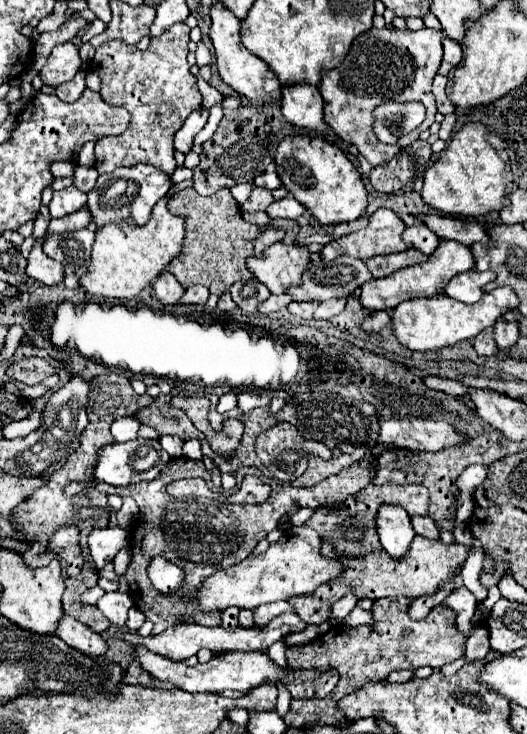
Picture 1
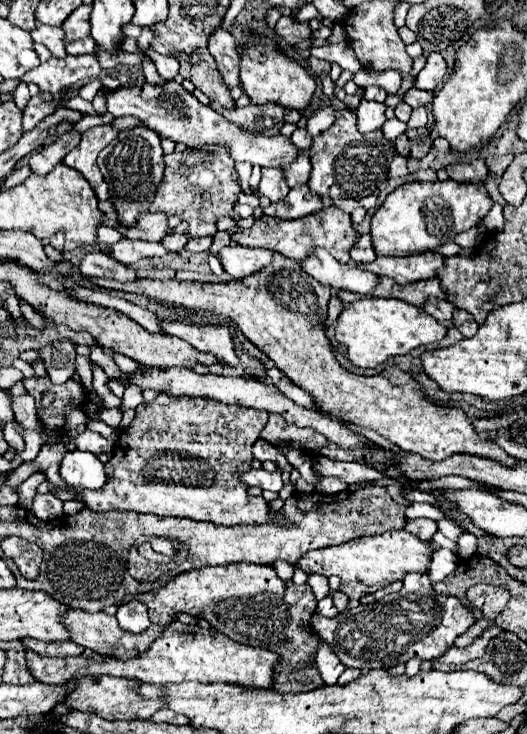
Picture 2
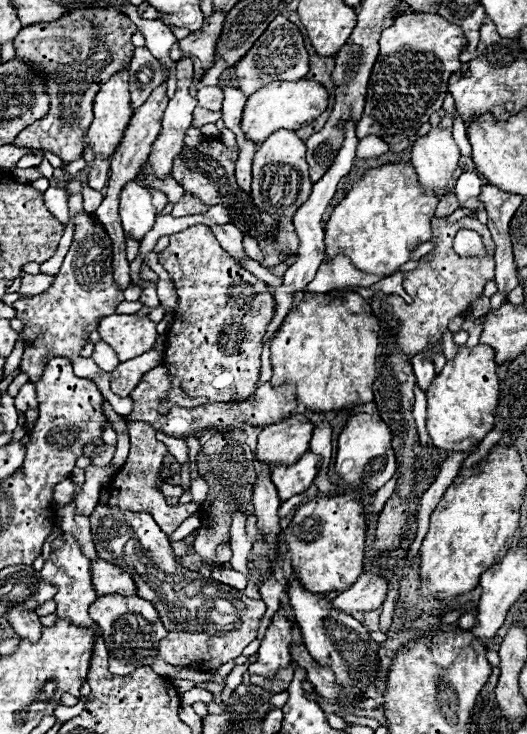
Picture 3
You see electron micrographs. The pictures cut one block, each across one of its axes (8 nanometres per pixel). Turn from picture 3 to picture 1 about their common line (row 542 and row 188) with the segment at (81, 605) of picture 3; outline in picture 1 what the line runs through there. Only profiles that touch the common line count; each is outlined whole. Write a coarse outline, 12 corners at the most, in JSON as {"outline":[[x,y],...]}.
{"outline":[[76,186],[54,192],[52,218],[80,210],[88,196]]}

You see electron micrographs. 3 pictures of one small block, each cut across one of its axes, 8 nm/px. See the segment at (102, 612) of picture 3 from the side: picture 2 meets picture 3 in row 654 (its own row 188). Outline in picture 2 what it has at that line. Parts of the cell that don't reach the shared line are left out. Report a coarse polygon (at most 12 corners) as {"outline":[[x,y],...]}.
{"outline":[[120,132],[98,154],[120,224],[134,226],[162,178],[160,136]]}

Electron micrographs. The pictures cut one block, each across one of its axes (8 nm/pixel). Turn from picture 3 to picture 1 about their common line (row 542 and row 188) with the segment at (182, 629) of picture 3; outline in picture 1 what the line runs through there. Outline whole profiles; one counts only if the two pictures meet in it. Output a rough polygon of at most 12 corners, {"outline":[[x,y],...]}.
{"outline":[[136,164],[102,174],[88,194],[96,228],[144,224],[172,188],[166,172]]}

